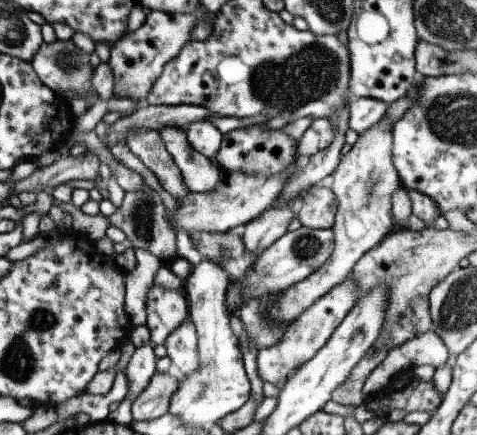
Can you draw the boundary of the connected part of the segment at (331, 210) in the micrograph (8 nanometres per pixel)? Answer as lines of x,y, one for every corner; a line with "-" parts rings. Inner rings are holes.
312,186
302,197
300,222
312,229
330,229
338,211
338,198
328,187

